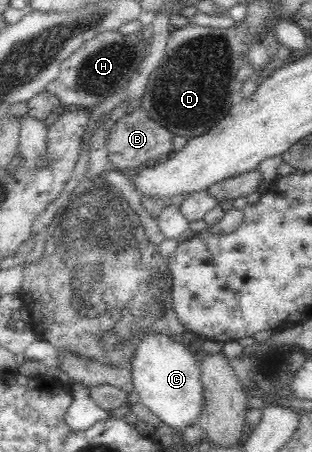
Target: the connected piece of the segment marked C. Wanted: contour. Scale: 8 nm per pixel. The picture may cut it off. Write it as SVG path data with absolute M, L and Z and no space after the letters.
M164 333L145 334L139 343L130 367L133 390L138 392L139 402L157 416L160 424L168 426L175 434L182 434L189 426L197 425L197 420L203 415L204 387L198 367L199 357L191 355L190 350L181 344L177 337L164 335Z

